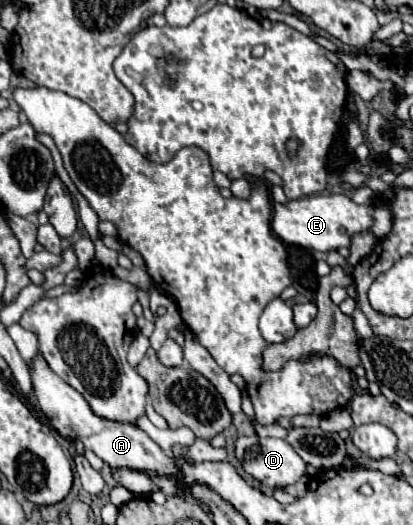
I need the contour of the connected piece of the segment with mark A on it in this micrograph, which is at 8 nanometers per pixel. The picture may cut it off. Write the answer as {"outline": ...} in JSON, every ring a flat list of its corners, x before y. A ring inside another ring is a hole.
{"outline":[[36,353,36,357,32,359,30,379,32,379,32,385,34,385,34,399,36,399,38,407,48,417,50,425,62,437,72,439,72,441,82,441,86,449,92,449,110,467,142,469,146,473,156,473,156,475,174,475,176,473,176,465,174,465,172,457,168,453,164,453,160,449,160,445,154,443,140,427,108,421,108,419,94,415,90,405,86,403,86,399,56,375,46,365,46,361,40,353]]}

